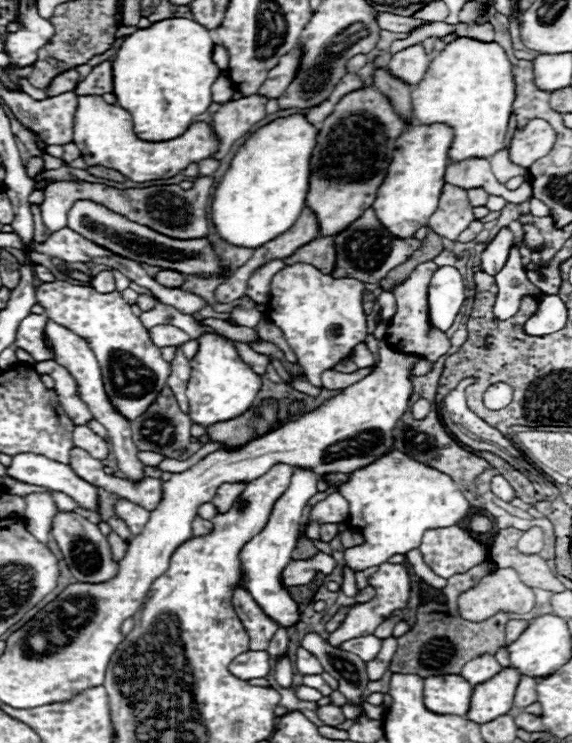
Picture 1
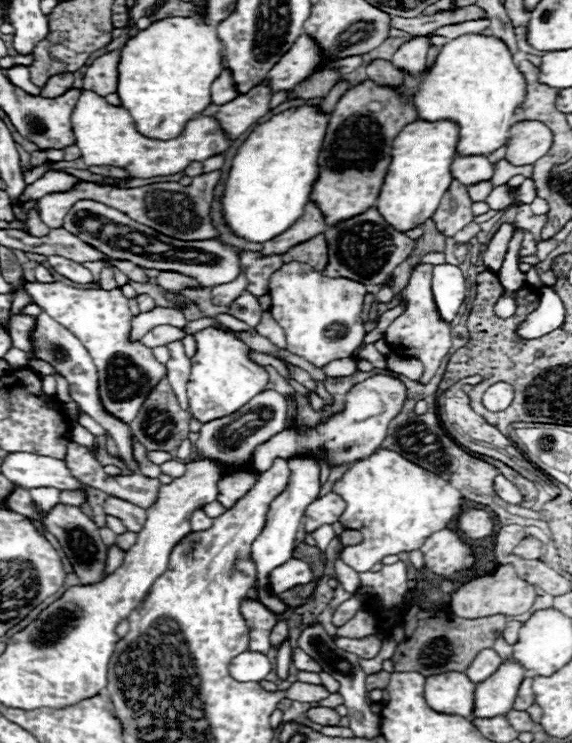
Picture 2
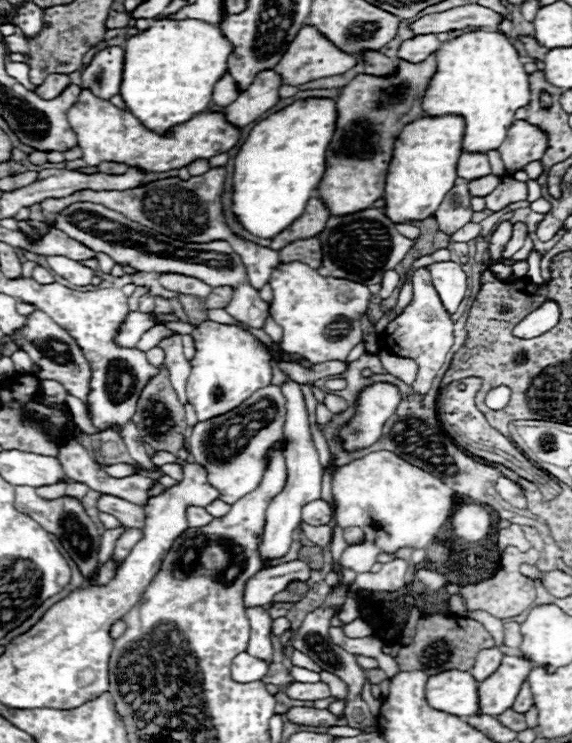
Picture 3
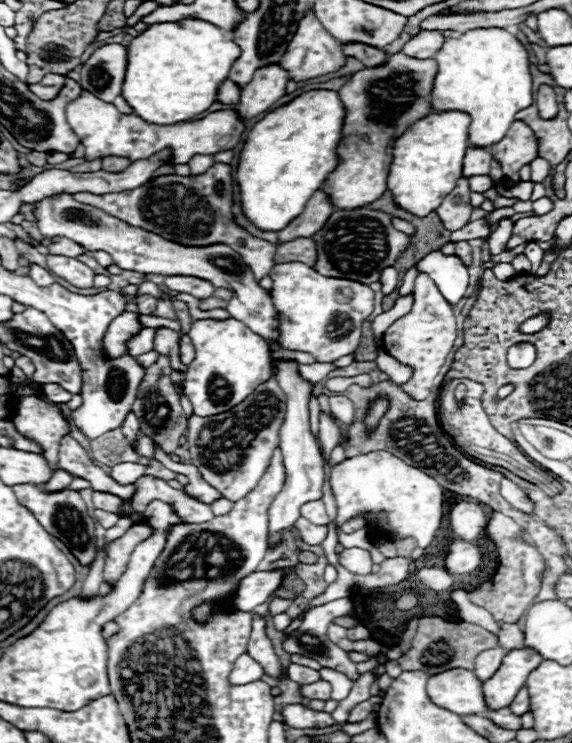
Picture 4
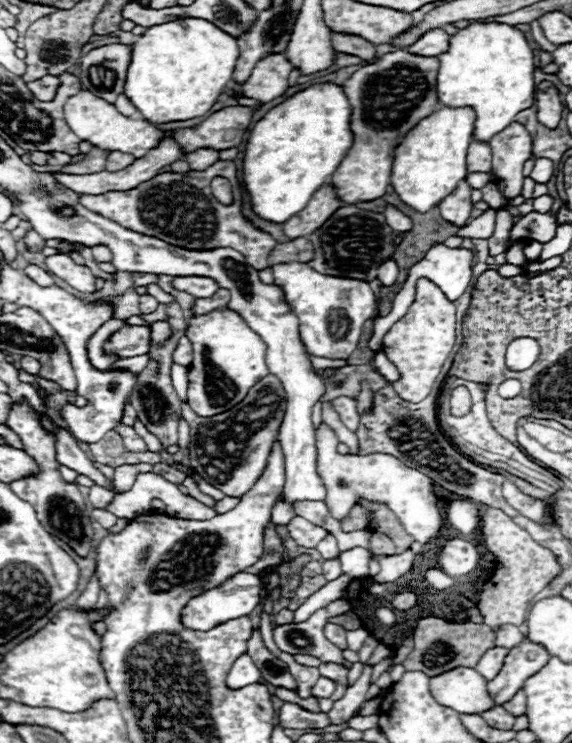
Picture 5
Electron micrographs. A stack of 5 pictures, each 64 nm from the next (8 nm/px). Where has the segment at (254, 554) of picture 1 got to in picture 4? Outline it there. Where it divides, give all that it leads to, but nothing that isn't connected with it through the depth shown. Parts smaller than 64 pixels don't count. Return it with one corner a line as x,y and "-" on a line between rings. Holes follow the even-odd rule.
272,358
272,366
276,368
274,376
286,394
286,418
284,418
284,424
280,428
280,450
282,450
284,466
286,466
286,482
284,482
280,496
276,496
276,500
270,504
270,510
268,510
270,536
274,536
286,528
292,528
294,522
300,518
300,506
302,504
320,500
324,496
322,494
324,460
320,456
318,440
310,430
310,408
308,408
310,396
314,394
314,390
312,390
314,384
300,376
298,362
294,362
294,360
274,360

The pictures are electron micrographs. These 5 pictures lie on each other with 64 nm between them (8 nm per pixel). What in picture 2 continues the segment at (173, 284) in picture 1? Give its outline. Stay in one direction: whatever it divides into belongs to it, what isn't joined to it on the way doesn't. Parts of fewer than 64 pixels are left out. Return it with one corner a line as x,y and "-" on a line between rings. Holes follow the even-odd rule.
160,272
156,282
158,282
158,286
162,286
166,290
172,290
172,292
182,292
184,288
200,286
198,280
194,280
190,276
184,276
184,274
178,274
178,272

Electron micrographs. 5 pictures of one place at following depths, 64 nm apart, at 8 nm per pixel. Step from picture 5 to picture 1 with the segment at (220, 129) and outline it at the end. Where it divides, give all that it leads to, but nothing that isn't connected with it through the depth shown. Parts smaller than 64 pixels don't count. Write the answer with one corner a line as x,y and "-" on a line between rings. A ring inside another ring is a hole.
80,96
74,112
74,144
82,152
88,166
106,166
122,172
128,180
148,182
160,178
172,178
182,172
188,164
210,158
218,152
218,138
206,122
194,122
188,130
166,142
146,142
134,134
130,114
114,104
106,104
102,96

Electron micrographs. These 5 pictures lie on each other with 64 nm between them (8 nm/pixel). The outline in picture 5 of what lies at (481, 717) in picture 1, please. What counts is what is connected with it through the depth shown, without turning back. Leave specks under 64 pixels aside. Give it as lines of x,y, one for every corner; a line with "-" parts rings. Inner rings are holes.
522,640
516,648
512,648
504,660
500,676
496,676
496,680
490,680
488,684
488,692
492,692
496,706
508,702
518,690
522,690
524,682
532,674
536,674
550,658
552,656
544,646
530,640

